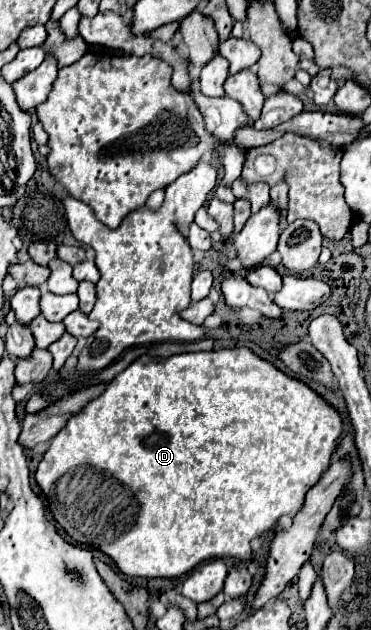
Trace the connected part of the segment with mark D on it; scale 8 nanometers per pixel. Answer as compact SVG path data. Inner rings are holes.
M248 348L188 352L170 358L144 356L114 376L98 398L90 400L78 414L70 416L66 426L50 440L50 446L36 470L36 484L40 486L44 498L48 498L50 514L62 526L62 530L78 544L96 548L110 556L122 574L134 578L178 578L204 560L226 556L240 560L250 558L252 538L268 532L280 516L298 512L302 508L304 494L328 468L340 432L342 418L334 408L330 408L306 384L282 374Z

